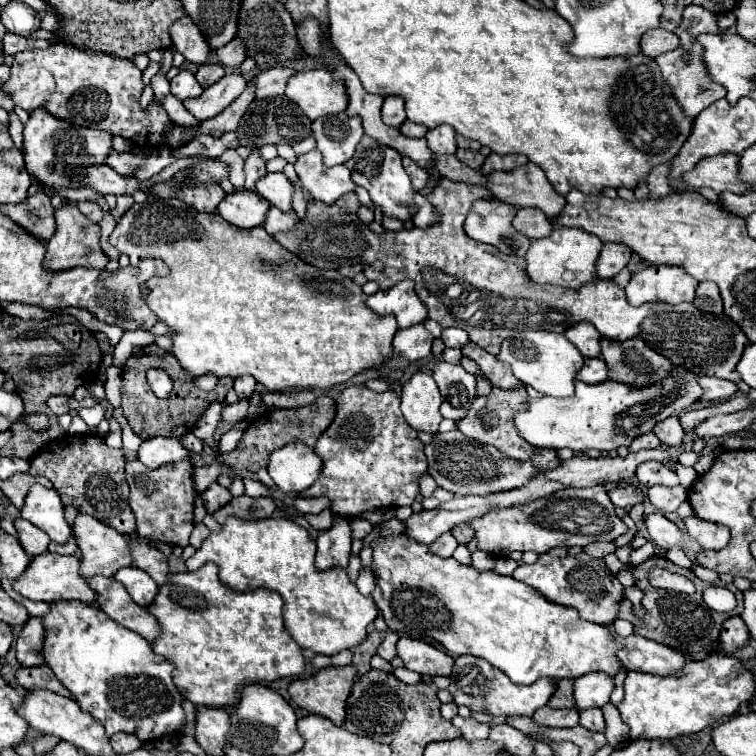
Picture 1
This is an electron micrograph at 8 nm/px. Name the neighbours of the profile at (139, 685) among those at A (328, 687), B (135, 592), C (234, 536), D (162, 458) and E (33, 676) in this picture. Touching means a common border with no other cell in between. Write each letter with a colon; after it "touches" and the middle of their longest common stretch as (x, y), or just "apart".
A: apart
B: apart
C: apart
D: apart
E: touches (58, 680)

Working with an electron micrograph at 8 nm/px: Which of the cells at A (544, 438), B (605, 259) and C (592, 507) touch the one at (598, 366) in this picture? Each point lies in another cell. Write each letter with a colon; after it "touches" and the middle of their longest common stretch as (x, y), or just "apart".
A: touches (591, 383)
B: apart
C: apart

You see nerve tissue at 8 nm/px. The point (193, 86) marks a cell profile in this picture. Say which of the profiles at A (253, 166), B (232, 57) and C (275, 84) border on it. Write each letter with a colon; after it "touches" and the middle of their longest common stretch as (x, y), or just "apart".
A: apart
B: apart
C: apart

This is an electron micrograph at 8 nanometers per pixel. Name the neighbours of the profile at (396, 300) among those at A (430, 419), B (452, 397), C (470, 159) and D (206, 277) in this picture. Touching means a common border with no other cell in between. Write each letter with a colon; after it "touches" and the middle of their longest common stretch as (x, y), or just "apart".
A: apart
B: apart
C: apart
D: touches (381, 316)

